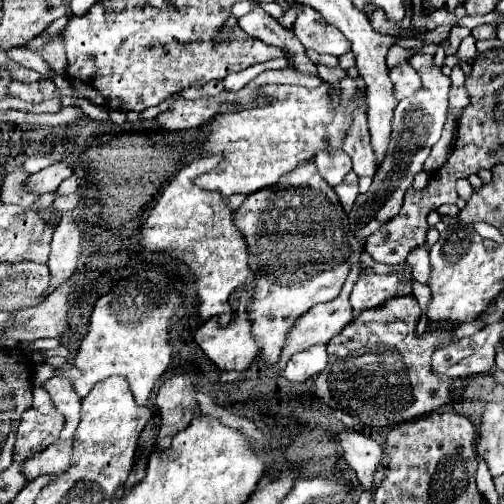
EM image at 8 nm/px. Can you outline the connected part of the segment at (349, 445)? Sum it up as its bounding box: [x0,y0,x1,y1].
[338,428,382,492]

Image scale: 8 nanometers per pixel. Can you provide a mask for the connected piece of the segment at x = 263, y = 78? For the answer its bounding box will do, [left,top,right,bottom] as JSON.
[248,68,320,90]

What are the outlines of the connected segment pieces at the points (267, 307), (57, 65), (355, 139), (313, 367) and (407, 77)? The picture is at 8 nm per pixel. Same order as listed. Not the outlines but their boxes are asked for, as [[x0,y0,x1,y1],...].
[[234,162,362,364],[42,38,68,74],[344,108,378,176],[284,346,328,382],[390,61,420,100]]

